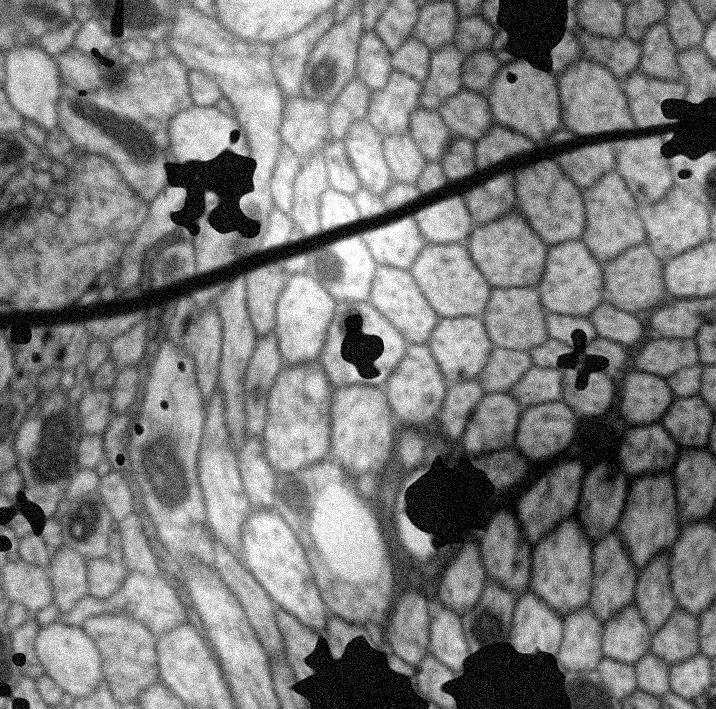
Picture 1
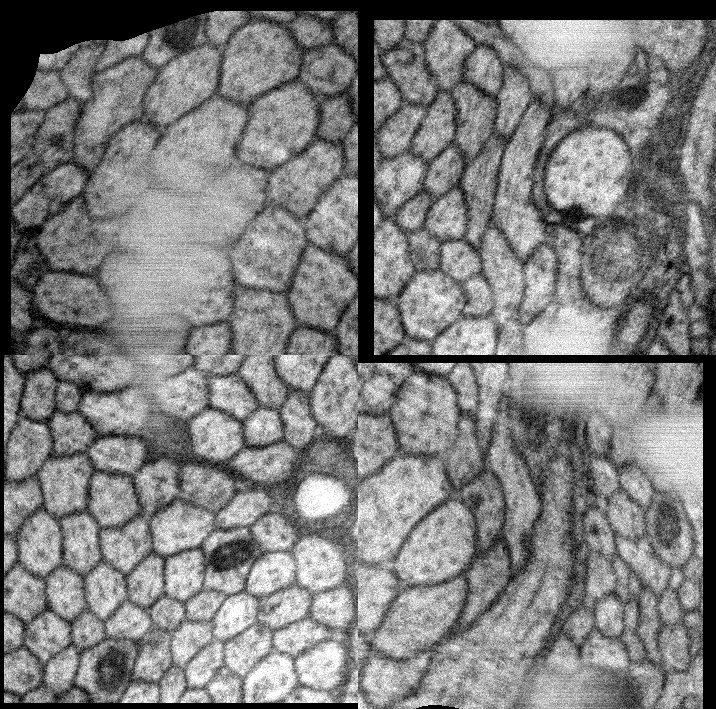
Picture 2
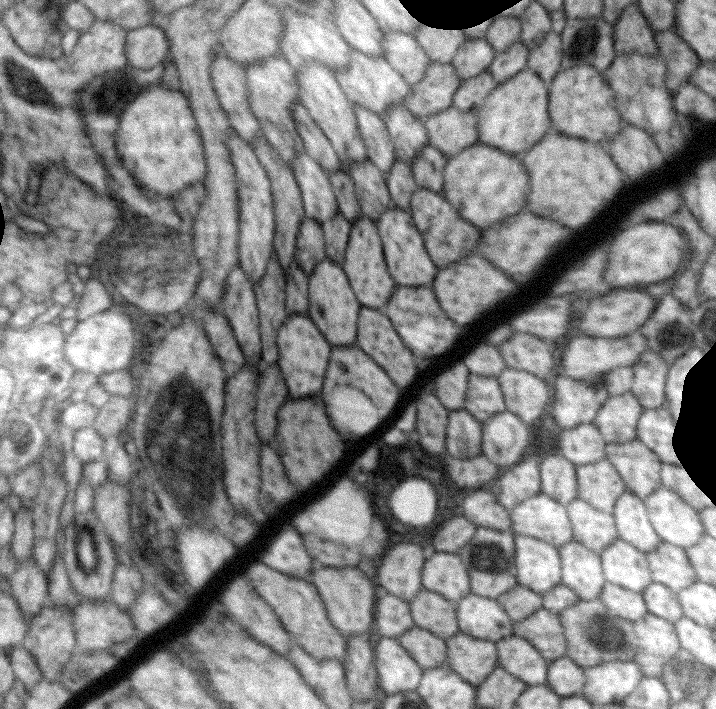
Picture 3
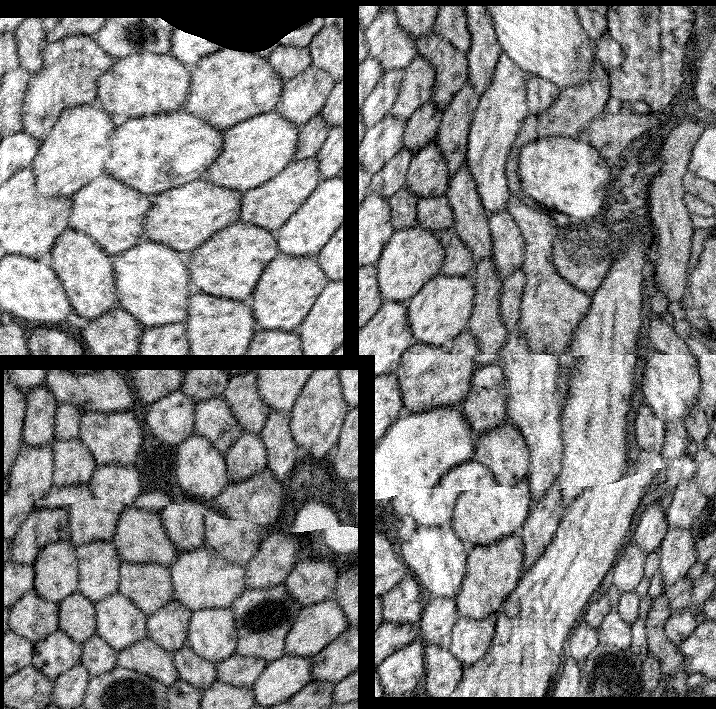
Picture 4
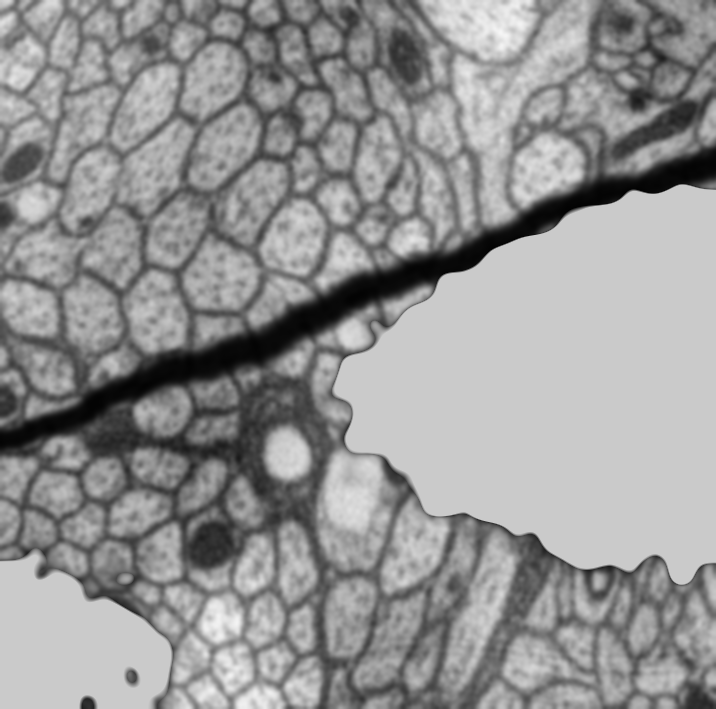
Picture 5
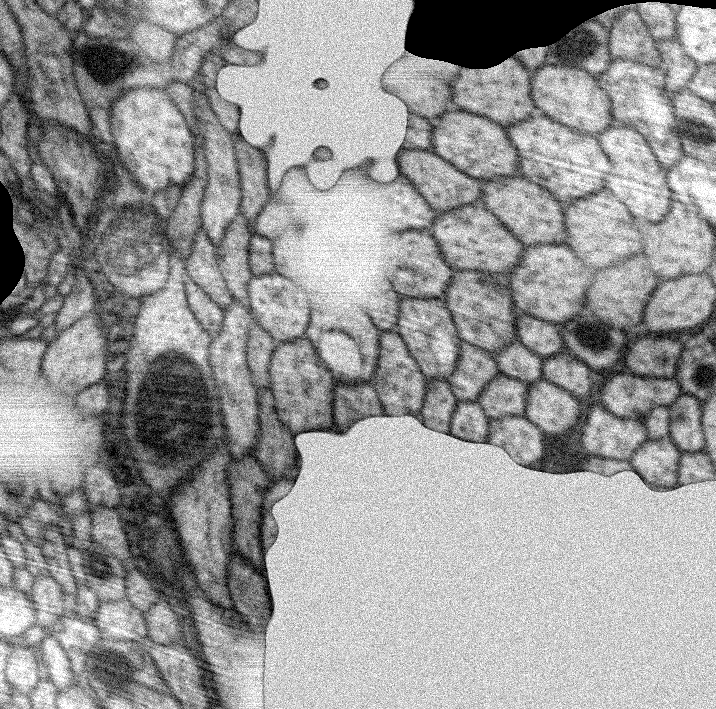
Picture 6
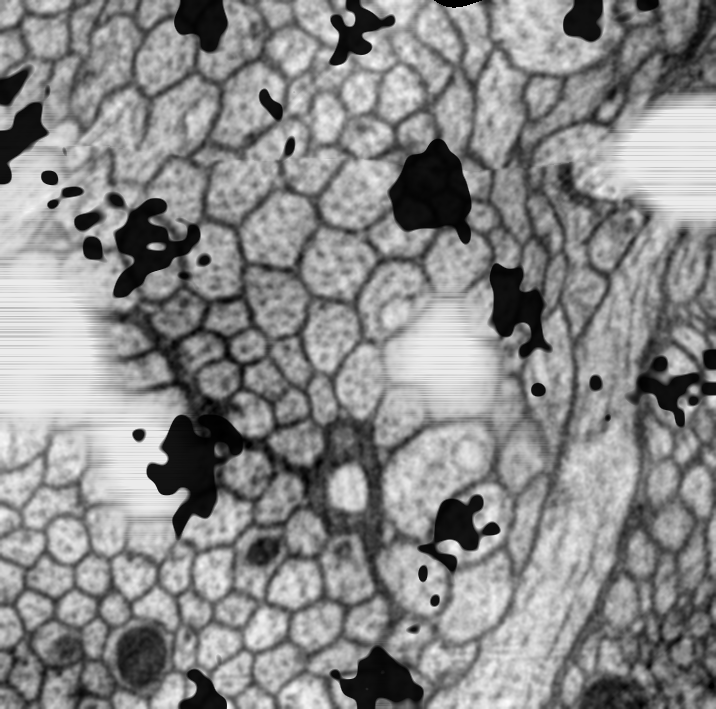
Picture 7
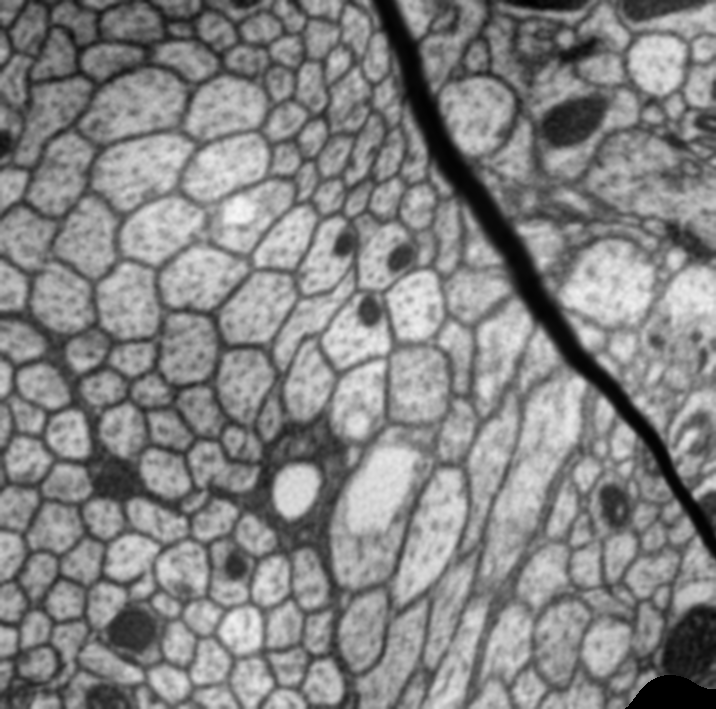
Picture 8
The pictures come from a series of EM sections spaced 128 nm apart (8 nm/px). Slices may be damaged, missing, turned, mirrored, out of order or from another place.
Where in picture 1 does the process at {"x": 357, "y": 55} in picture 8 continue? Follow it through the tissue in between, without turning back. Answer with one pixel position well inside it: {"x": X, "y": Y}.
{"x": 398, "y": 22}

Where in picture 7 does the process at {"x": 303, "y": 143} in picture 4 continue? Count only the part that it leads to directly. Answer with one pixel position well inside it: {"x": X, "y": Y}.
{"x": 299, "y": 97}

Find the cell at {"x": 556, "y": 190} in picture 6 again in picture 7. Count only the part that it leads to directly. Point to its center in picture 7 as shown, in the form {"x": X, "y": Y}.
{"x": 178, "y": 122}

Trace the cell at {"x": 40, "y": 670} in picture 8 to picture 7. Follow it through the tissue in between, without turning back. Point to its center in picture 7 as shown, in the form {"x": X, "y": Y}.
{"x": 137, "y": 657}

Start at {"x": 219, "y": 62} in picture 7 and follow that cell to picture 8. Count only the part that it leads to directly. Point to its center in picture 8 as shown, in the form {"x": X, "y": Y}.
{"x": 231, "y": 105}

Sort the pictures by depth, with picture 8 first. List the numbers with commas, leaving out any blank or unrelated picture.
8, 1, 5, 3, 6, 2, 4, 7

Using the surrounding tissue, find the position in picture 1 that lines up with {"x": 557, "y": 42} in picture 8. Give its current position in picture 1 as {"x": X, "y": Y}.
{"x": 139, "y": 65}

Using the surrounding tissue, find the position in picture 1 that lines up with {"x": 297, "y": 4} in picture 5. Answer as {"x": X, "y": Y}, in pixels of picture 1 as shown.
{"x": 428, "y": 20}

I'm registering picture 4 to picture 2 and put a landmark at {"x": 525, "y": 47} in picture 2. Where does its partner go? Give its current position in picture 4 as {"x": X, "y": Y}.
{"x": 488, "y": 26}

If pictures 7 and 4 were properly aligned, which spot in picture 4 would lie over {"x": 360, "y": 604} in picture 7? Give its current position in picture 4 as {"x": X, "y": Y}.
{"x": 402, "y": 584}

